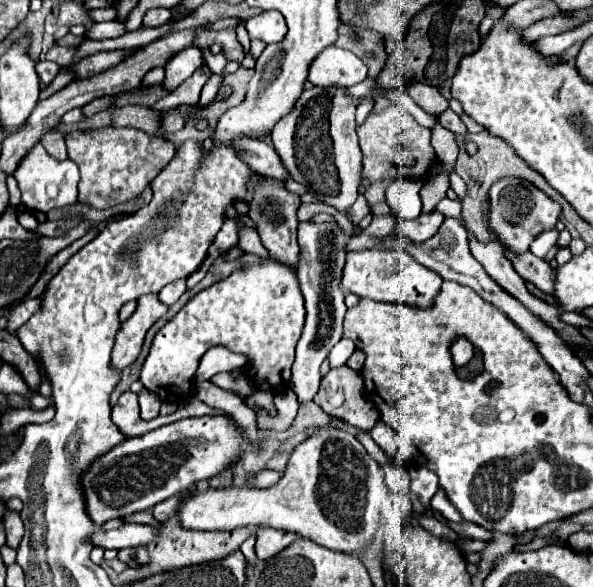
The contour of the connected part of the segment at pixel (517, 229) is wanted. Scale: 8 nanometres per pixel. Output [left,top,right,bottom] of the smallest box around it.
[489,177,561,249]

